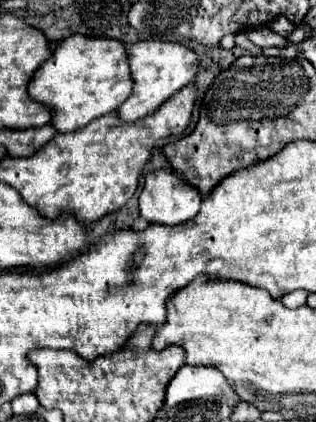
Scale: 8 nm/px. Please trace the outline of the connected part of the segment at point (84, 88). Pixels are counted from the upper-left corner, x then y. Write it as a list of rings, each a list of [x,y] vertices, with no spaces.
[[[72,34],[54,50],[54,56],[36,70],[36,76],[28,84],[28,92],[34,100],[54,110],[52,126],[58,132],[84,128],[88,122],[118,110],[132,94],[132,76],[126,54],[126,46],[120,40]]]

